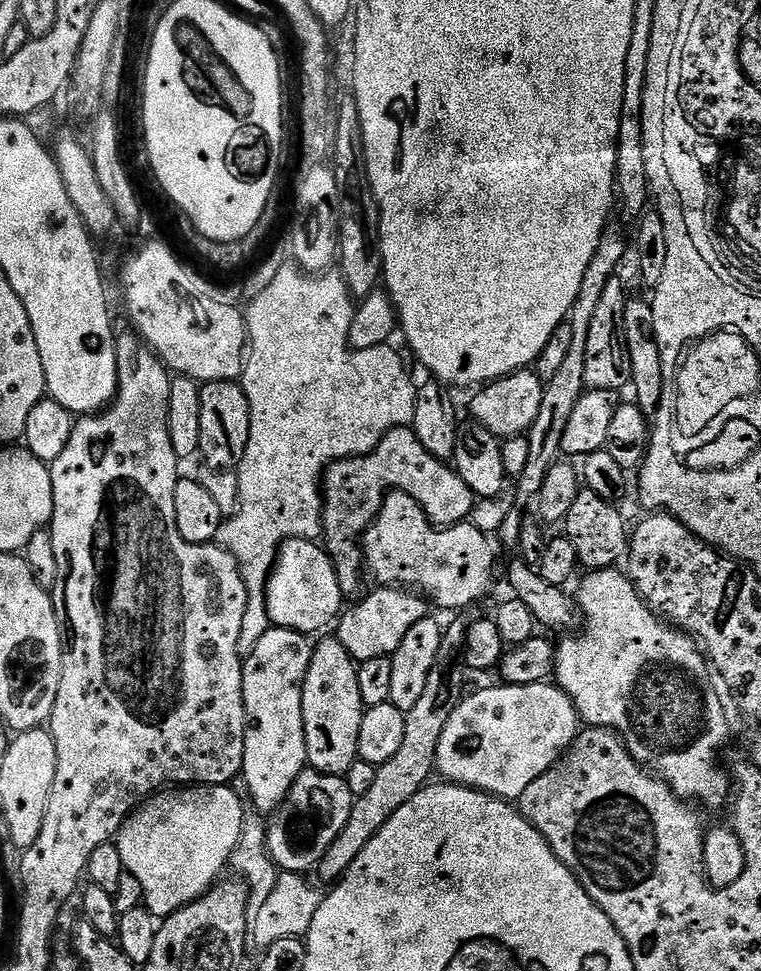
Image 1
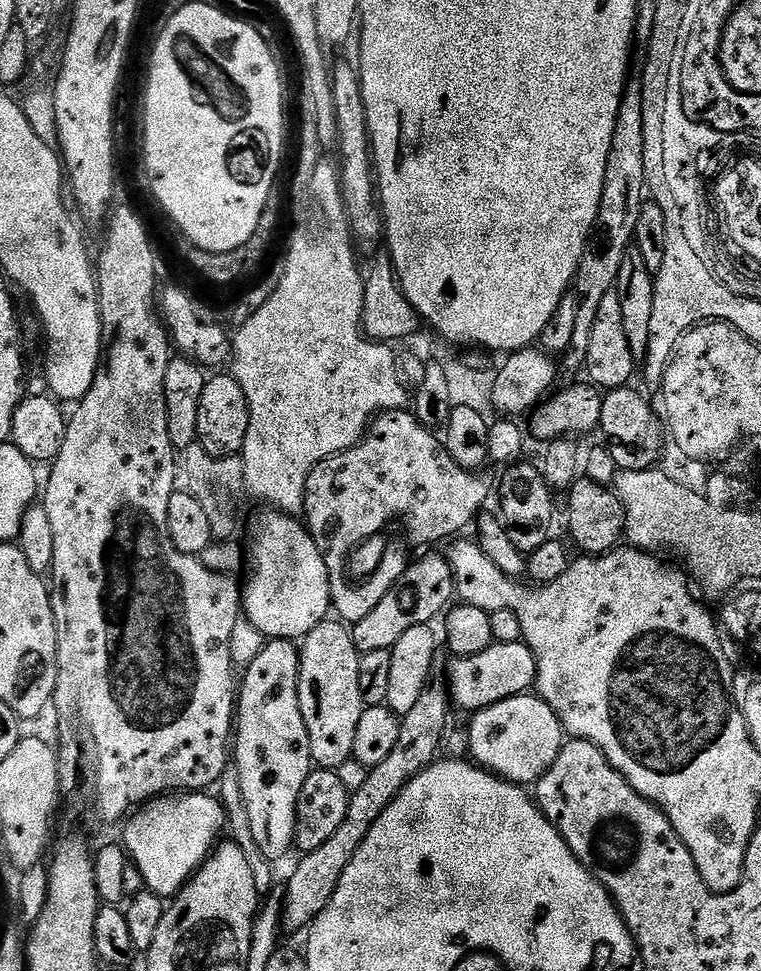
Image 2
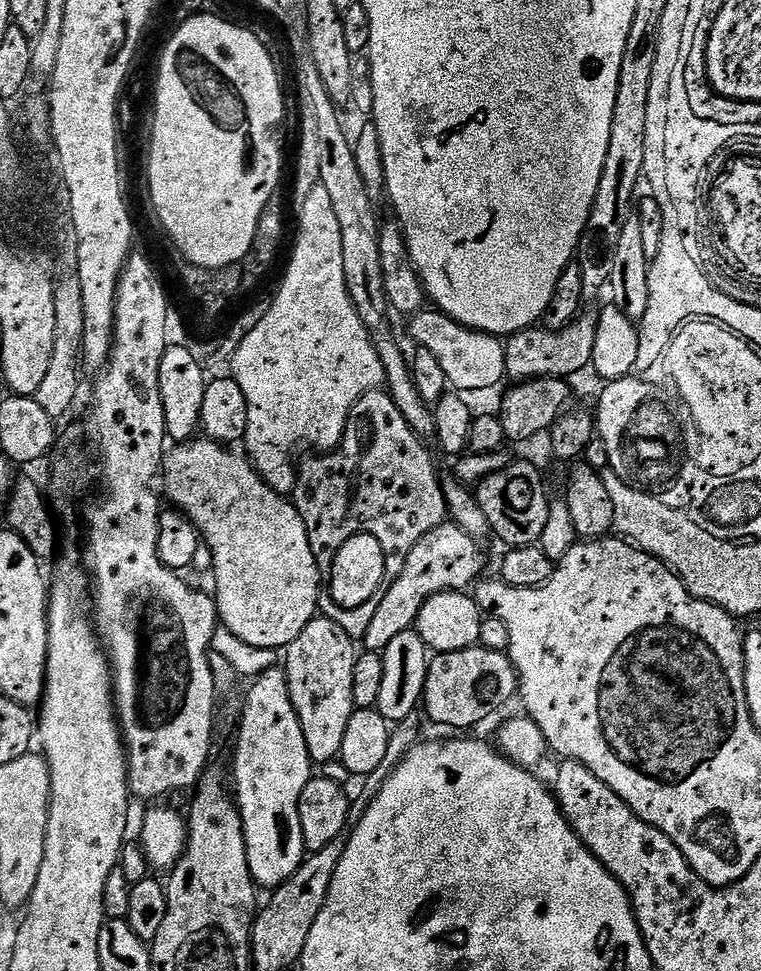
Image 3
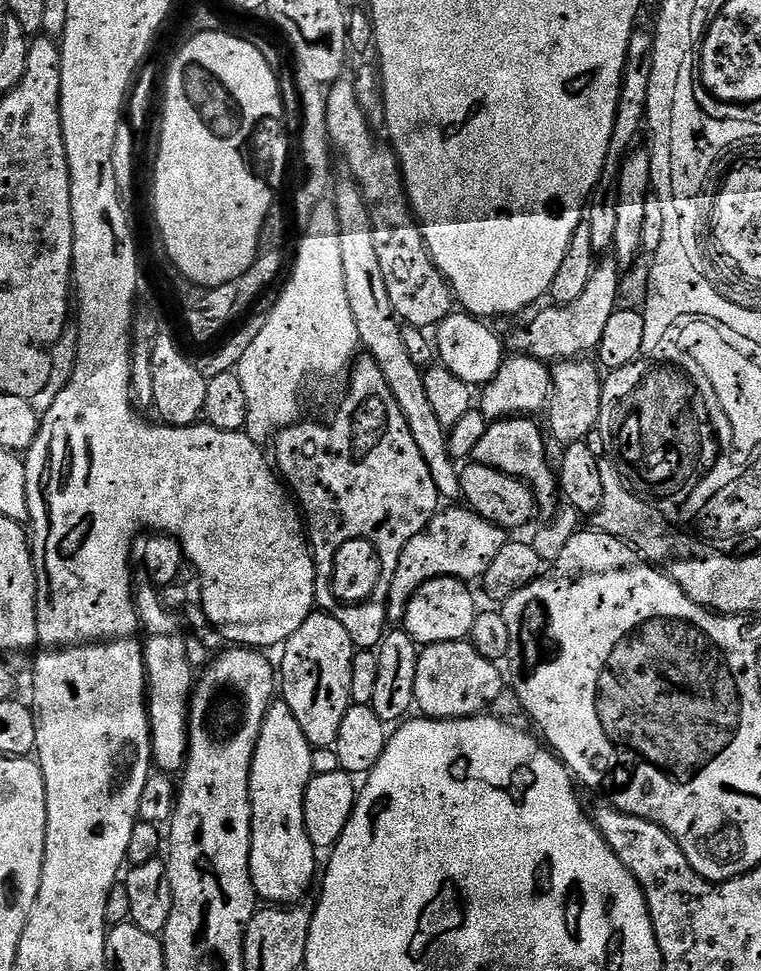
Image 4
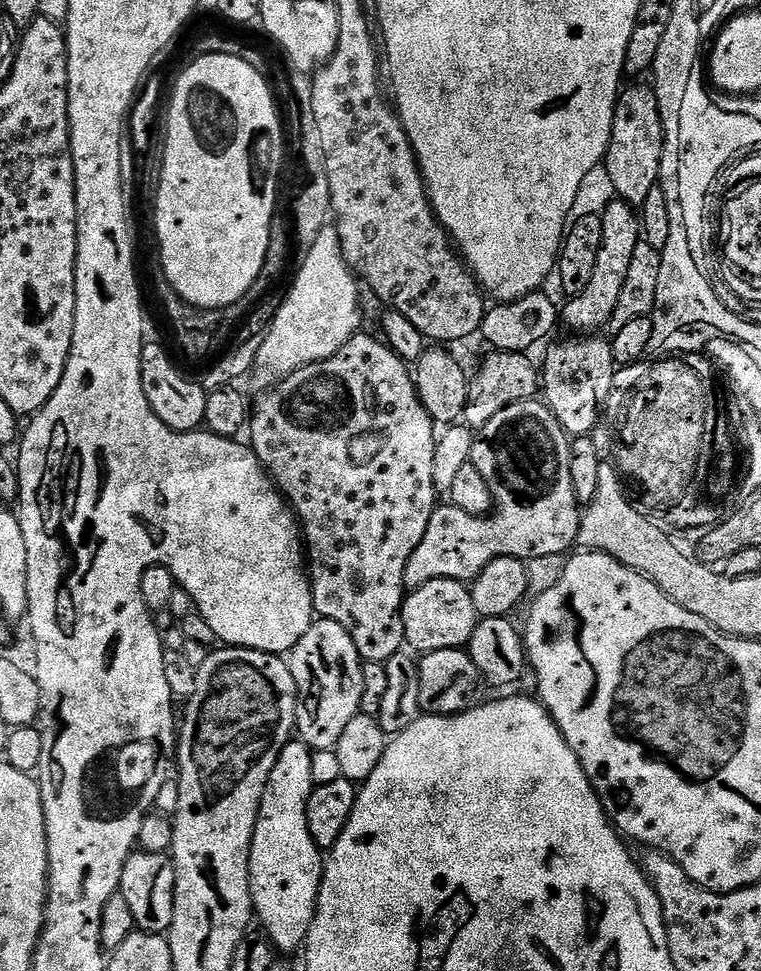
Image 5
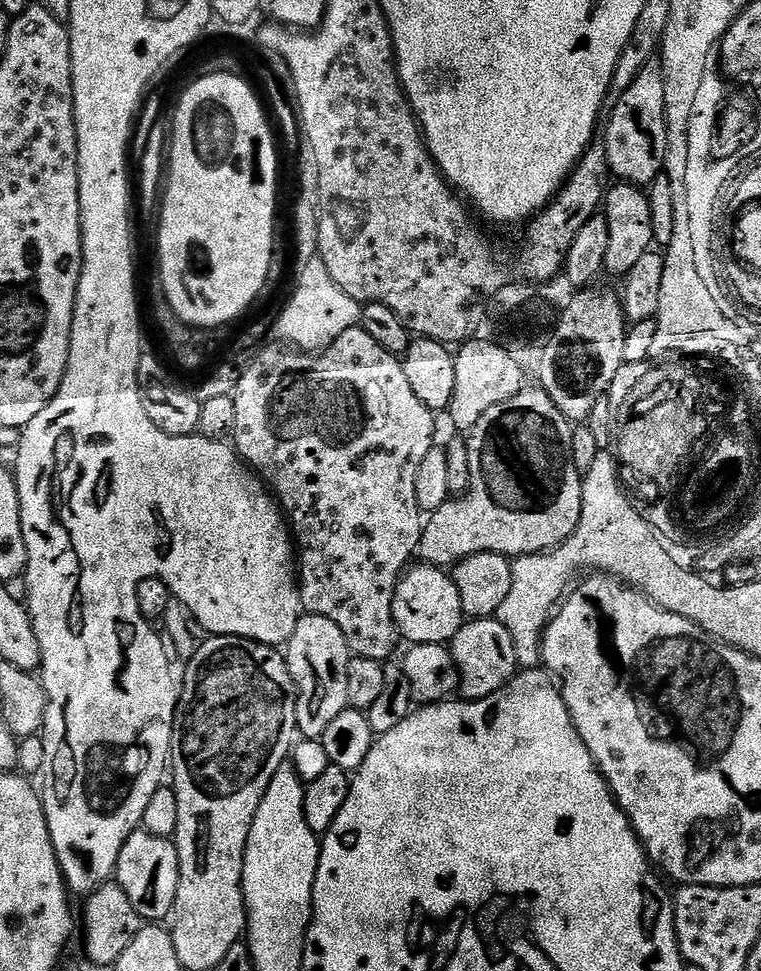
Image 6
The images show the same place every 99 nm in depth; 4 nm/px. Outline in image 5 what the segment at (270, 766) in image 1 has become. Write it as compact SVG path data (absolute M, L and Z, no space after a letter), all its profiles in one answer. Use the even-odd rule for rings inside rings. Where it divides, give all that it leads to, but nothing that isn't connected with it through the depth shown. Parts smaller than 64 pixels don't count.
M299 738L289 739L281 748L268 784L252 835L248 873L255 919L260 920L263 935L271 940L281 954L299 953L314 922L316 900L324 877L325 857L322 849L310 838L306 822L306 806L313 790L310 762L313 749Z

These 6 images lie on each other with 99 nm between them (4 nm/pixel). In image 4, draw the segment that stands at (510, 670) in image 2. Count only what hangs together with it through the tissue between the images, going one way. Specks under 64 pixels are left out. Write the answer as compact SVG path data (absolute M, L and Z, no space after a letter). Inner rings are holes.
M442 642L430 644L419 649L414 674L414 694L412 699L417 709L421 708L425 717L434 720L463 720L465 716L481 715L500 696L504 688L504 680L495 663L478 654L470 642Z

